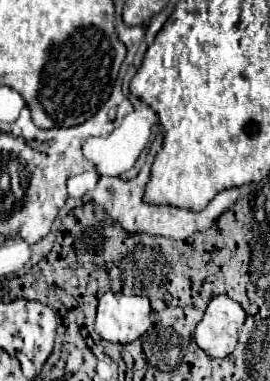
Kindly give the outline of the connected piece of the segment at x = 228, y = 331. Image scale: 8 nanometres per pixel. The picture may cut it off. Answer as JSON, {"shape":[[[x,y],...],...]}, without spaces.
{"shape":[[[215,295],[195,329],[195,341],[209,357],[223,359],[235,351],[243,323],[243,307],[227,295]]]}

